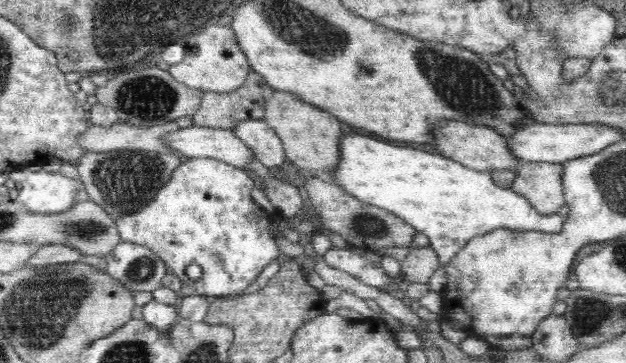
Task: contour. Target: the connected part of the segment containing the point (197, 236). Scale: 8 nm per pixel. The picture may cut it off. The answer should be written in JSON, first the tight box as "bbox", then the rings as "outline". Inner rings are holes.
{"bbox":[115,157,281,299],"outline":[[[211,157],[190,158],[181,163],[170,179],[158,190],[153,200],[137,208],[136,211],[117,216],[115,223],[123,242],[135,243],[153,249],[163,258],[169,271],[181,280],[181,283],[193,287],[197,294],[207,294],[210,299],[234,297],[251,286],[263,268],[277,260],[281,250],[269,228],[269,214],[255,204],[251,192],[257,185],[244,169],[227,164]],[[197,264],[201,266],[202,276],[191,280],[185,270]]]}

